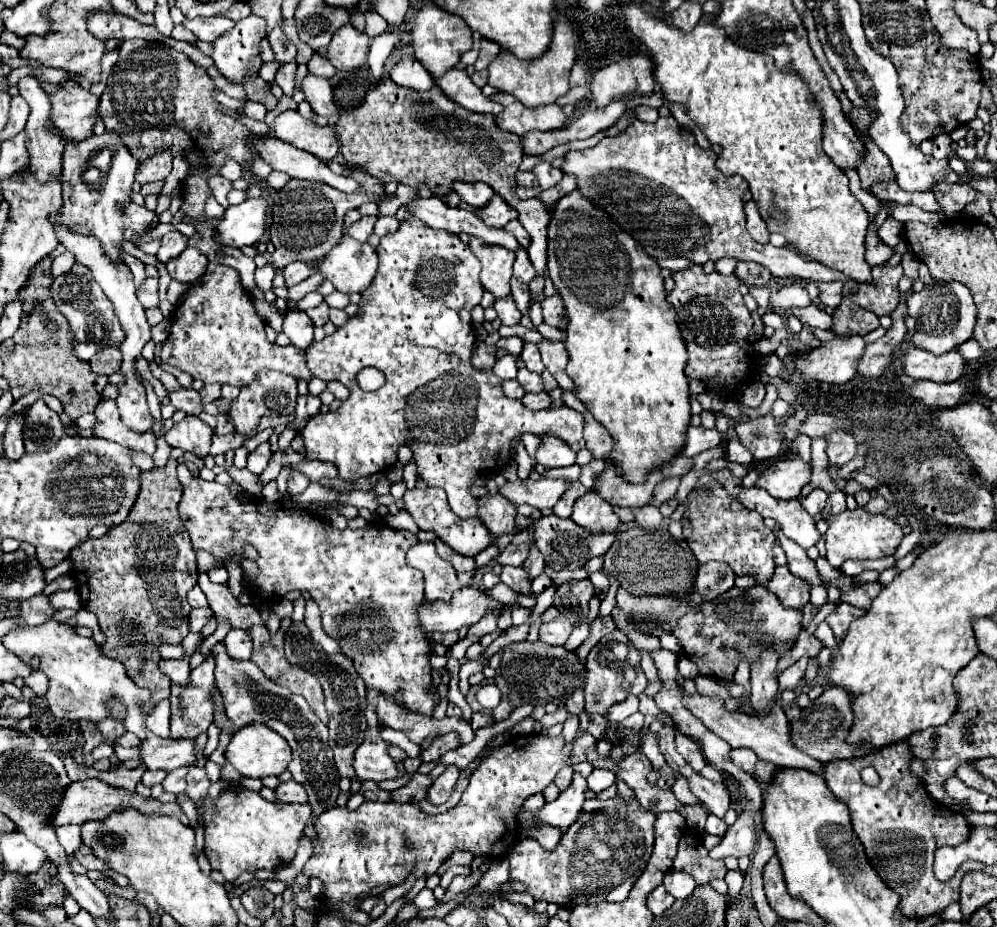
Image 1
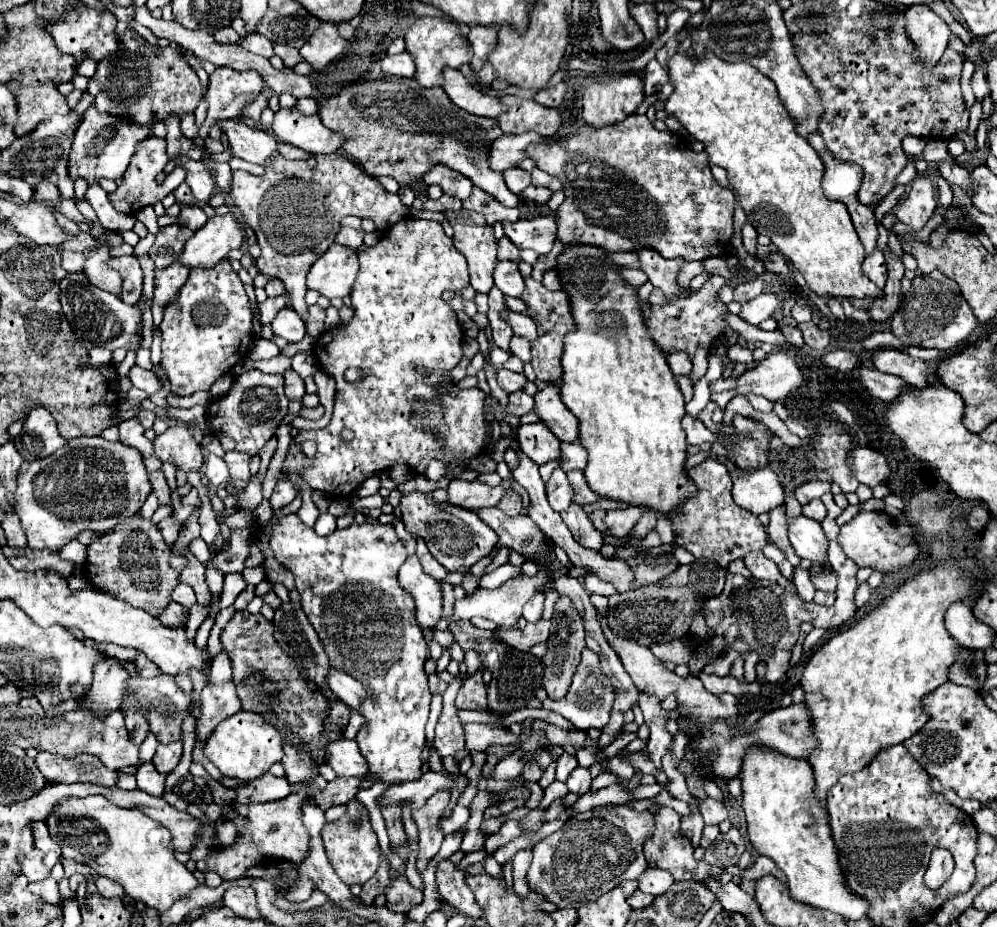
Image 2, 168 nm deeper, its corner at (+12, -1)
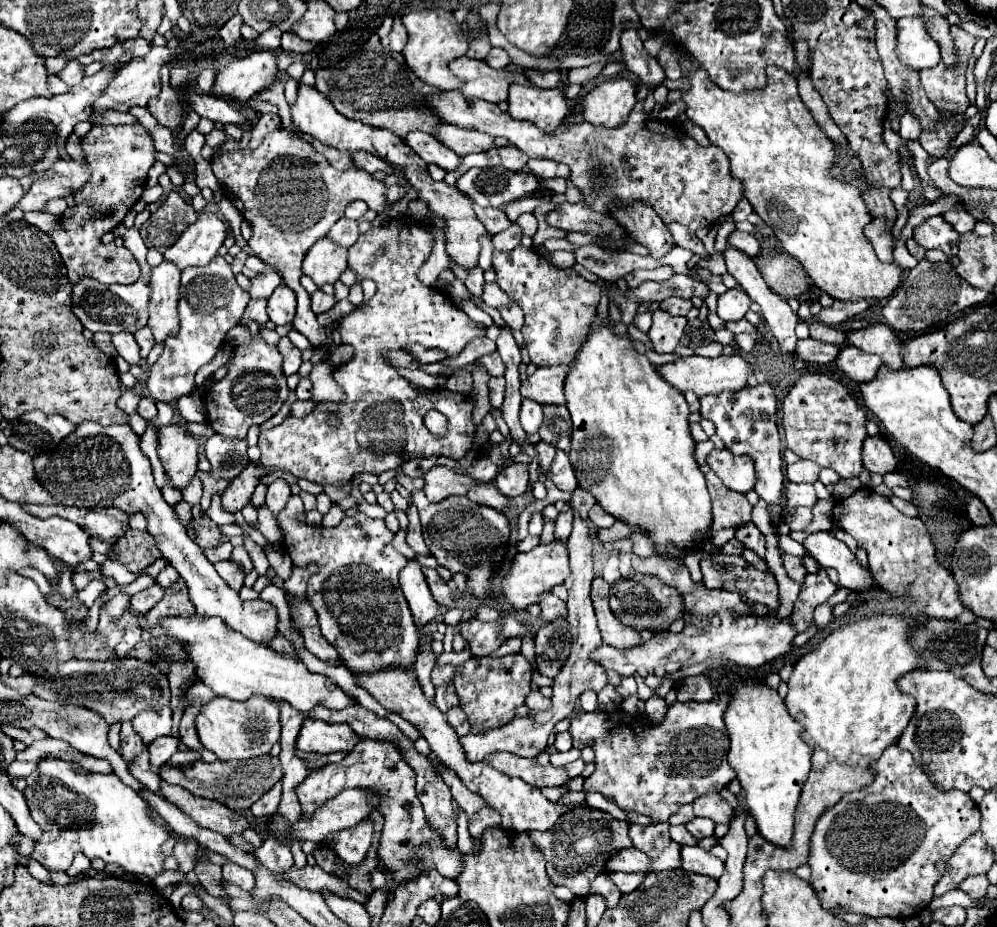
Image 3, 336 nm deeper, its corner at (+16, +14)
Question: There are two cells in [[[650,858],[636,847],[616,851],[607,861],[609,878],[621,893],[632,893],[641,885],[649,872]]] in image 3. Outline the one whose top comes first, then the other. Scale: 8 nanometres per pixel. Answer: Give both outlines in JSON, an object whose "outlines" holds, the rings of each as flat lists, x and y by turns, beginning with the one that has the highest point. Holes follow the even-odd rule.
{"outlines":[[[636,847,616,851,607,861,607,872,645,873,649,872,650,858]],[[609,872,609,878,621,893,632,893,641,885,645,873]]]}

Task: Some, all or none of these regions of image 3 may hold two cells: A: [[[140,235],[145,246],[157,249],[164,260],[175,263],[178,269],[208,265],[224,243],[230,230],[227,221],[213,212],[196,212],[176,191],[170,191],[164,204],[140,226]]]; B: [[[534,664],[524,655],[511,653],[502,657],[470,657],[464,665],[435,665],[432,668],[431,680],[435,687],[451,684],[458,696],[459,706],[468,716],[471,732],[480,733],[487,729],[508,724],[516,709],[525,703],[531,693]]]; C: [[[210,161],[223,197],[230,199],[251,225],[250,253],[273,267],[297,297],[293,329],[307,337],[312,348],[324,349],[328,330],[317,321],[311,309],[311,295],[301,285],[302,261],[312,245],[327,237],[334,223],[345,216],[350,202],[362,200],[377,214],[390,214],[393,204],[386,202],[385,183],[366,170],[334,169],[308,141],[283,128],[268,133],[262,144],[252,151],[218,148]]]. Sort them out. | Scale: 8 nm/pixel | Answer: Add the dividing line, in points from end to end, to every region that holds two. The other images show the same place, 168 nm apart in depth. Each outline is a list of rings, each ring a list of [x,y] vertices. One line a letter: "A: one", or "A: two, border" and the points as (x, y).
A: two, border (199, 213), (197, 218), (163, 254)
B: one
C: one

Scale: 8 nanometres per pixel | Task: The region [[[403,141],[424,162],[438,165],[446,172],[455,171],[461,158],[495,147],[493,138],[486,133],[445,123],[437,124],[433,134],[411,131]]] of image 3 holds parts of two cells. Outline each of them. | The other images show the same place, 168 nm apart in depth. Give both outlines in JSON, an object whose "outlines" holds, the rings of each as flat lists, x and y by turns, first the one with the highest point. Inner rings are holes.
{"outlines":[[[445,123,437,124,433,137,442,145,454,151,460,158,495,147,493,145,493,138,486,133,459,129]],[[411,131,403,141,427,164,438,165,446,172,453,172,460,166,461,158,437,141,433,134]]]}

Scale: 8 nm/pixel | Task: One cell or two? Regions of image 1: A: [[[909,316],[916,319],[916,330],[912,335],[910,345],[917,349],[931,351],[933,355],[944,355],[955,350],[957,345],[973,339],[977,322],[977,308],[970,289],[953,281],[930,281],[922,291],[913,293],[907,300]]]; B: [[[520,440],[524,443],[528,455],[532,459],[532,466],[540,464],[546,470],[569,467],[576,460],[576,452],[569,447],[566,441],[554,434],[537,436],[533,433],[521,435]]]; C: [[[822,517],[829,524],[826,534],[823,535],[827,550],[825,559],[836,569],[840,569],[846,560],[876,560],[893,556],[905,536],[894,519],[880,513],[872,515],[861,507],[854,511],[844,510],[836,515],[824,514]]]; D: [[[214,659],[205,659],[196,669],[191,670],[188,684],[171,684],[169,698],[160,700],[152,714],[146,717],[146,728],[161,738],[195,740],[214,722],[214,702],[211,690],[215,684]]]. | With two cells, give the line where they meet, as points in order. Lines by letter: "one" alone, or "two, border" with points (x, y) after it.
A: one
B: two, border (541, 437), (533, 455), (538, 462)
C: one
D: two, border (169, 698), (170, 717), (170, 736)

